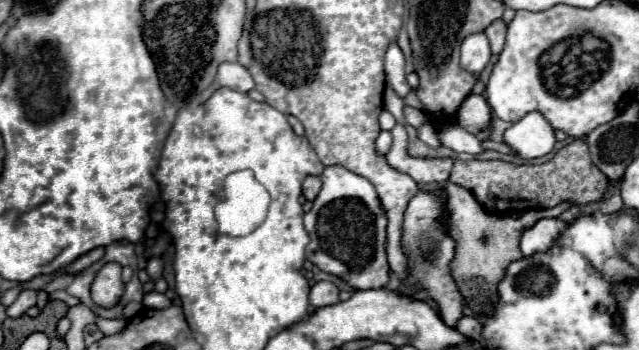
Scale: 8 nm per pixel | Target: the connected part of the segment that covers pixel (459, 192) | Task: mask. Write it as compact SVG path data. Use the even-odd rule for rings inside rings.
M447 181L443 187L449 195L449 199L447 199L447 211L449 211L447 229L449 229L451 237L455 237L455 241L457 241L457 257L451 263L453 279L457 283L461 295L465 297L465 303L471 309L471 313L475 317L491 317L495 313L495 303L499 297L497 285L505 277L505 269L513 261L523 259L523 253L519 249L521 233L525 229L533 227L543 217L559 217L563 211L573 207L573 203L561 203L553 209L529 209L521 217L515 219L515 217L485 211L477 203L473 193L469 193L467 189L463 189L459 185L453 185L451 181ZM483 237L487 237L485 243L481 241Z

